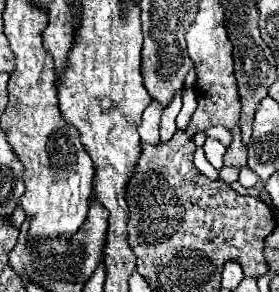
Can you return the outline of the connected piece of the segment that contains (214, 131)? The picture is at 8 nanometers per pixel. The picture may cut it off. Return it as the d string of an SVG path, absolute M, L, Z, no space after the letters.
M222 126L211 127L205 131L205 134L207 137L219 140L226 148L228 148L232 142L231 133Z

